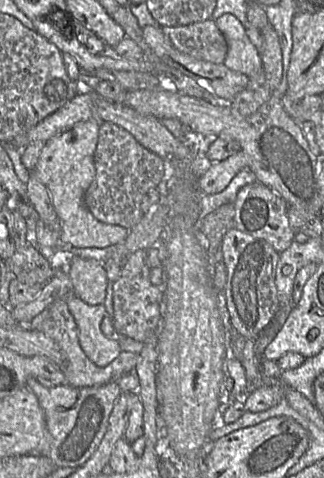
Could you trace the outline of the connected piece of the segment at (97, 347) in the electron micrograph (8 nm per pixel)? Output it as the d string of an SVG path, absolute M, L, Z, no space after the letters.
M71 296L67 302L78 327L82 350L97 366L107 366L122 351L117 340L106 337L101 331L106 308L103 304L89 305L77 296Z

